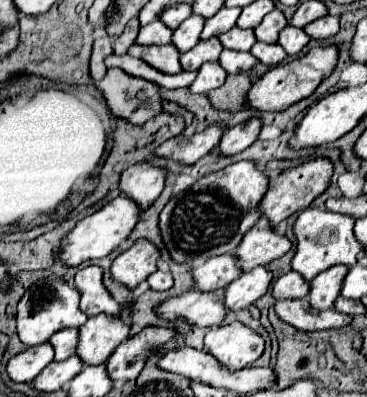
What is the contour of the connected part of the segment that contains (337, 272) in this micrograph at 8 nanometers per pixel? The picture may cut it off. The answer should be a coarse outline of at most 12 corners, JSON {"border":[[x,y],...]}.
{"border":[[333,266],[309,282],[309,304],[333,308],[349,266]]}

